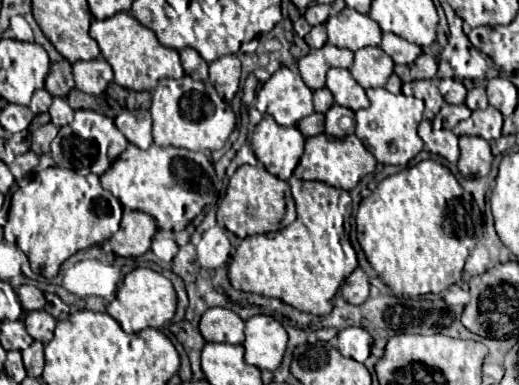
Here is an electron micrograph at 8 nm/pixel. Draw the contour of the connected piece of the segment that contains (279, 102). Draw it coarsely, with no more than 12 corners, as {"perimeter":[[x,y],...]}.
{"perimeter":[[280,68],[257,93],[256,108],[280,126],[314,112],[312,90]]}

